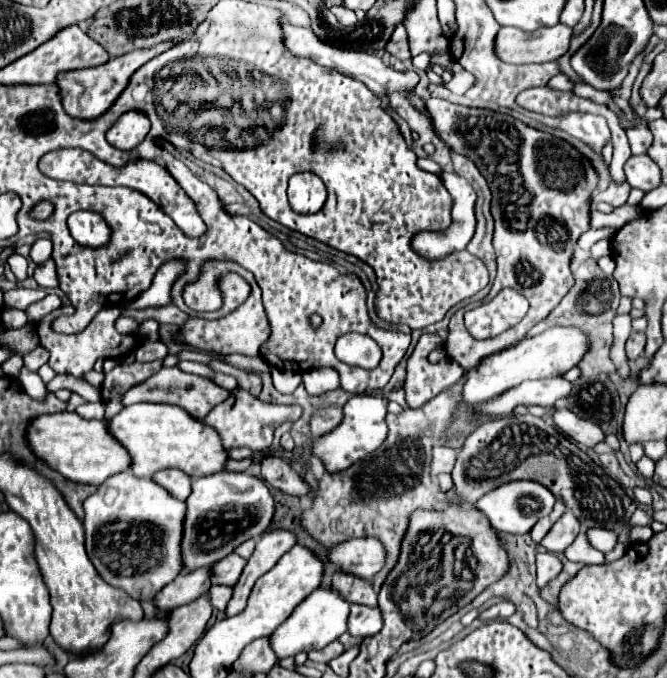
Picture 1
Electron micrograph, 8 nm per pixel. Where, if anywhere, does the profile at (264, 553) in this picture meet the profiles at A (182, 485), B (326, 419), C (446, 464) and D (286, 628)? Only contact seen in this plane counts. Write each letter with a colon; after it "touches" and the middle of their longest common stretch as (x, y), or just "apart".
A: apart
B: apart
C: apart
D: apart

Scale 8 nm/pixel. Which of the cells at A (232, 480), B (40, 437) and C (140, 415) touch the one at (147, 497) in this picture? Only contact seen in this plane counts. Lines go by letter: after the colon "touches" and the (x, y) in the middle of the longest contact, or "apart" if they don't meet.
A: touches (181, 536)
B: touches (113, 475)
C: touches (138, 477)

